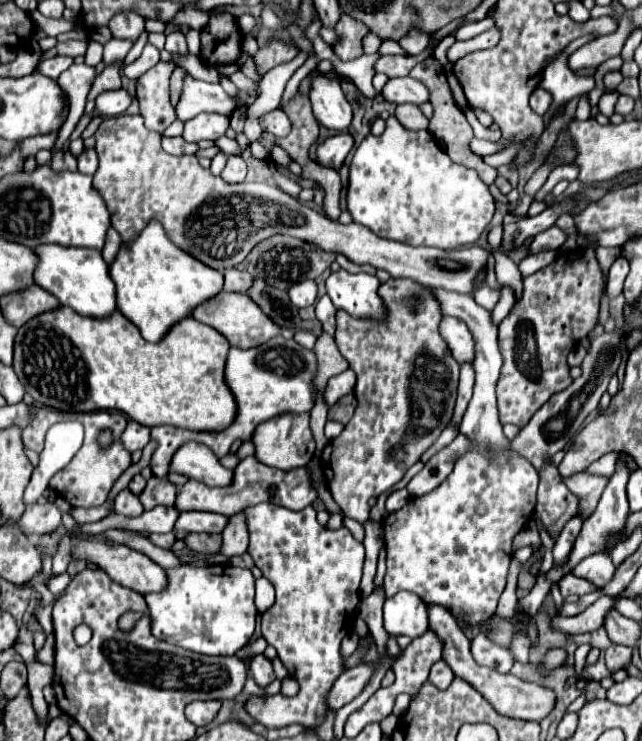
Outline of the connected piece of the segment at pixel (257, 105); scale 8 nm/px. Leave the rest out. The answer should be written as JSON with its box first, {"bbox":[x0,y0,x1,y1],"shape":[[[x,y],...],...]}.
{"bbox":[248,53,306,117],"shape":[[[298,53],[290,63],[278,65],[274,69],[270,69],[264,79],[262,79],[262,95],[248,107],[248,115],[250,117],[262,117],[264,113],[272,111],[278,107],[278,101],[282,99],[282,91],[284,85],[288,83],[288,79],[292,77],[292,73],[306,61],[306,53]]]}

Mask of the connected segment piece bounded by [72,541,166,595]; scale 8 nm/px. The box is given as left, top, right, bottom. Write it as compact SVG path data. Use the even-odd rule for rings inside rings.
M80 541L76 553L72 551L72 557L94 561L118 585L124 585L124 587L128 587L128 589L132 589L136 593L146 595L146 593L160 593L162 589L166 589L166 571L158 563L154 563L148 555L144 555L140 551L134 551L130 547L124 547L124 545L106 545L106 543L100 543L100 541Z

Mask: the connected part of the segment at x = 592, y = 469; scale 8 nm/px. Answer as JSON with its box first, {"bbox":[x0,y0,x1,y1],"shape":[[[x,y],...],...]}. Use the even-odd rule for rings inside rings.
{"bbox":[586,453,620,477],"shape":[[[606,453],[606,455],[602,455],[594,465],[590,465],[588,469],[586,469],[586,473],[600,473],[602,477],[610,477],[612,473],[614,473],[614,465],[616,465],[616,459],[618,459],[620,455],[614,455],[614,453]]]}

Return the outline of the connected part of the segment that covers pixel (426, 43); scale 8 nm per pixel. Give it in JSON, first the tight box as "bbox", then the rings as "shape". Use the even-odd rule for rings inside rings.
{"bbox":[400,29,432,55],"shape":[[[416,29],[408,33],[408,37],[400,39],[400,47],[404,51],[408,51],[410,55],[420,55],[426,49],[432,49],[432,37],[422,37],[422,33],[418,33]]]}

